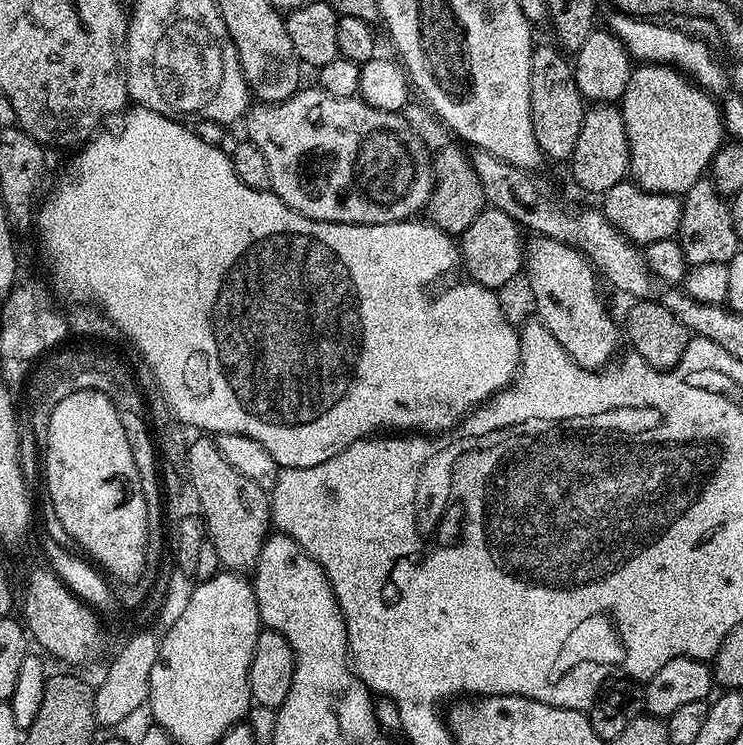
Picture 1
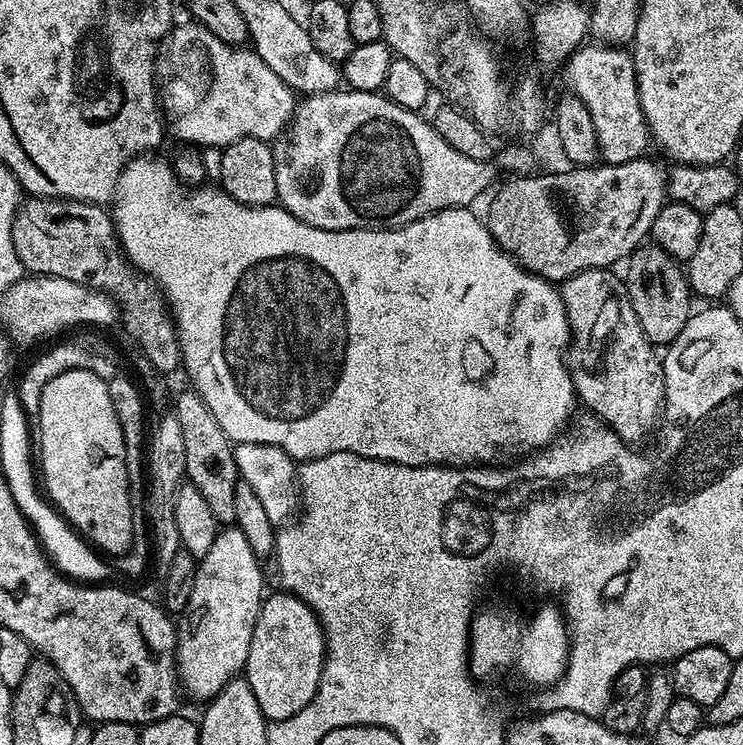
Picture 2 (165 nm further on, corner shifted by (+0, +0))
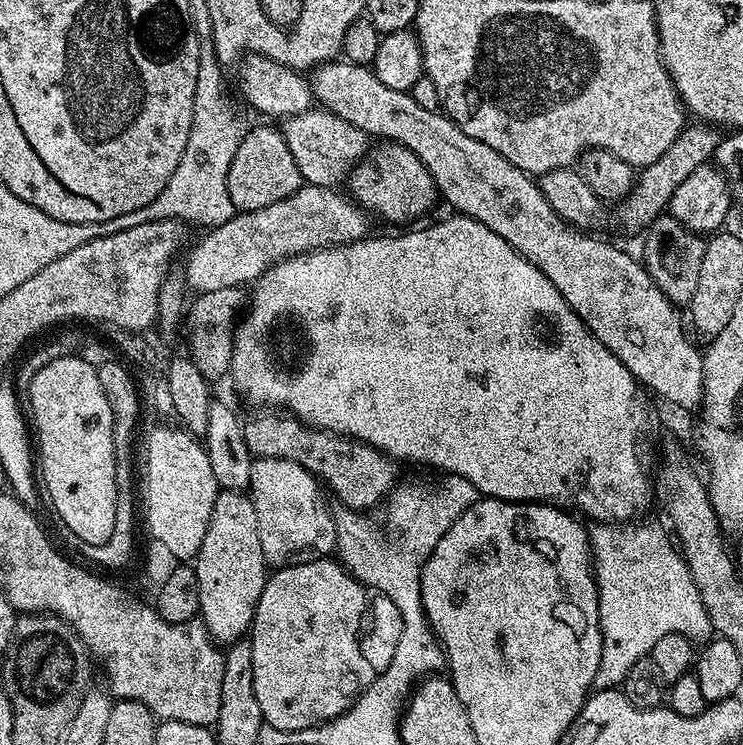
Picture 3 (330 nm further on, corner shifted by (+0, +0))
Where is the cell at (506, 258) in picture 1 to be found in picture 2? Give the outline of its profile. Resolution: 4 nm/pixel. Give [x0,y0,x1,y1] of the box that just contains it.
[488,159,666,282]

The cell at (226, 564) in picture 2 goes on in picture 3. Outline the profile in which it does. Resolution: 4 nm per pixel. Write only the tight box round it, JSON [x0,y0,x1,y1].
[194,491,270,646]

